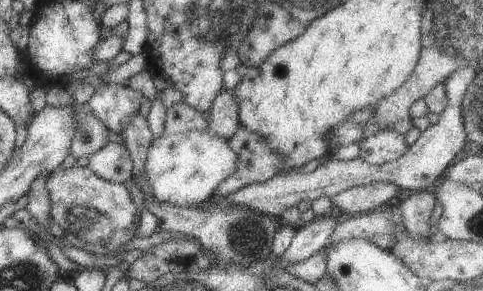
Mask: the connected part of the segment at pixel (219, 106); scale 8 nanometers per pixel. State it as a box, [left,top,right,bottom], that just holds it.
[208,88,241,140]

